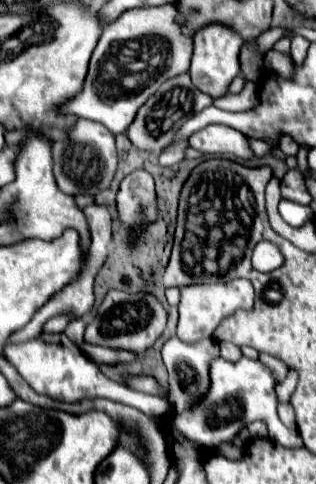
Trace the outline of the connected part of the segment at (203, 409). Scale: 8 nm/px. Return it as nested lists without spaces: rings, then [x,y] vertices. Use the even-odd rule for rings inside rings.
[[[216,357],[210,363],[210,387],[208,393],[196,401],[194,405],[186,407],[176,417],[176,427],[192,441],[196,441],[202,447],[219,450],[229,459],[239,459],[245,450],[237,448],[232,439],[236,437],[238,429],[242,425],[248,425],[252,421],[266,421],[270,439],[276,443],[282,443],[282,421],[276,413],[276,393],[274,393],[274,379],[268,367],[264,367],[260,361],[252,361],[248,357],[242,357],[240,361],[232,363],[222,357]]]

